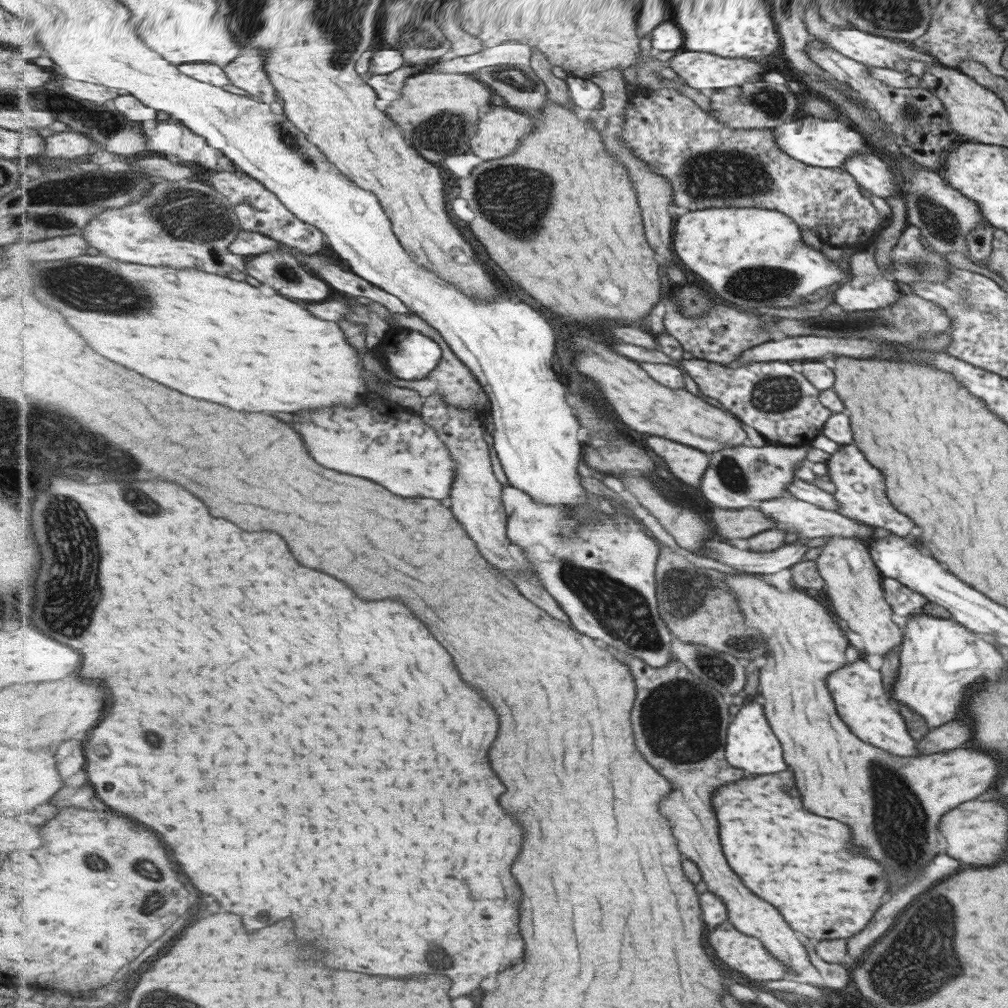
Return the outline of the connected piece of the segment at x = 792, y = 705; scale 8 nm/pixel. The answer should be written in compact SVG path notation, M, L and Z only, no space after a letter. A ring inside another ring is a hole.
M728 574L726 581L731 592L735 593L745 626L752 631L763 632L761 638L765 646L771 648L771 652L767 654L767 664L759 670L759 696L763 698L767 716L771 716L771 728L775 728L775 736L783 740L783 756L787 756L787 764L791 764L791 772L795 772L795 784L799 784L799 792L803 792L803 804L807 804L807 808L811 808L811 812L815 812L817 816L843 820L843 824L851 828L853 848L867 858L873 858L877 864L885 862L883 868L889 888L911 882L937 854L937 840L931 832L937 828L939 816L957 807L957 804L983 794L997 778L999 768L995 760L981 752L961 748L931 756L921 753L915 758L901 758L887 752L881 754L880 748L857 740L837 715L830 691L825 690L823 678L847 664L847 640L843 632L833 624L831 616L819 606L817 600L801 594L795 587L789 593L779 592L760 577L753 578L747 574Z

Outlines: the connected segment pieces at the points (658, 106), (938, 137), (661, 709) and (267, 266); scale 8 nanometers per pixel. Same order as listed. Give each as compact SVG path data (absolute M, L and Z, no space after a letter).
M676 88L656 91L631 91L625 113L624 131L620 134L635 156L645 161L655 173L667 177L673 184L675 204L687 210L703 208L769 208L785 213L802 230L812 230L821 238L832 238L835 247L862 250L869 238L881 228L881 217L869 198L861 195L854 178L840 167L819 168L802 164L775 145L769 129L733 129L721 124L709 112L699 108L689 97Z
M809 47L806 50L806 54L817 66L829 73L835 80L843 82L851 89L855 90L859 98L864 101L867 108L873 109L876 114L879 114L882 120L890 126L889 129L896 134L895 144L898 147L899 153L903 154L905 157L909 157L909 159L917 163L917 165L921 165L921 167L925 167L929 170L938 170L945 166L947 154L953 152L953 150L963 142L963 138L961 138L962 135L948 128L947 115L945 114L943 105L928 91L926 86L897 88L892 85L887 85L873 78L868 73L864 64L851 60L829 47Z
M628 653L626 659L638 686L633 720L639 750L647 756L647 760L651 760L651 764L655 764L655 768L661 768L659 772L663 772L674 786L663 802L663 816L673 826L683 856L699 868L700 880L705 883L705 888L725 905L726 920L731 926L760 940L766 951L786 966L790 974L799 974L805 966L809 966L805 948L783 922L781 914L771 904L751 894L729 870L717 842L717 822L711 812L709 796L717 786L743 778L743 770L729 766L723 758L725 730L731 722L727 704L719 691L701 684L701 680L696 679L675 654L672 655L673 659L661 668L648 666L641 657Z
M275 249L255 256L249 257L247 261L247 272L255 276L257 280L271 284L279 294L289 296L293 300L307 300L307 303L318 303L329 298L331 286L327 285L319 276L311 273L300 260L287 249Z

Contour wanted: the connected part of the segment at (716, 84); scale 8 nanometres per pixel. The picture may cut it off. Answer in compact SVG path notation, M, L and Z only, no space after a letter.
M681 50L667 64L677 75L683 78L685 85L702 92L739 86L753 78L754 75L763 74L767 71L765 60L723 58L709 52L691 52L685 50Z

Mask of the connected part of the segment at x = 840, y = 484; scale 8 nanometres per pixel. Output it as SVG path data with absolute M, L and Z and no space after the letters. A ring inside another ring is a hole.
M855 444L840 445L824 463L827 468L826 474L834 484L835 491L832 497L836 500L836 511L841 516L885 529L887 533L893 533L898 537L905 536L913 528L914 521L897 511L885 495L886 485L882 471L875 468Z

